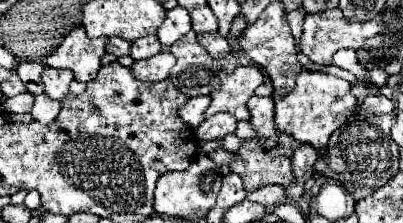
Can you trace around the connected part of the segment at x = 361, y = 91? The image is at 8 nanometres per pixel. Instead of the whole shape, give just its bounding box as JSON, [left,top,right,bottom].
[351,82,379,106]

